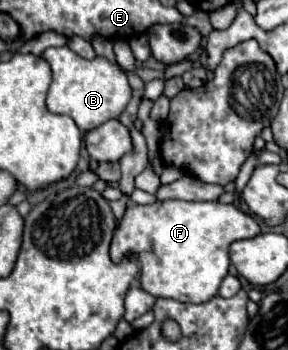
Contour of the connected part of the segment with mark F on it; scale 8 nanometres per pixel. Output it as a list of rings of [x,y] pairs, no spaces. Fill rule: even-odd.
[[[158,200],[150,206],[128,204],[120,228],[114,232],[110,256],[114,262],[128,256],[138,260],[142,266],[140,286],[152,296],[200,304],[218,294],[230,266],[230,244],[258,234],[256,218],[232,204],[186,200]]]

